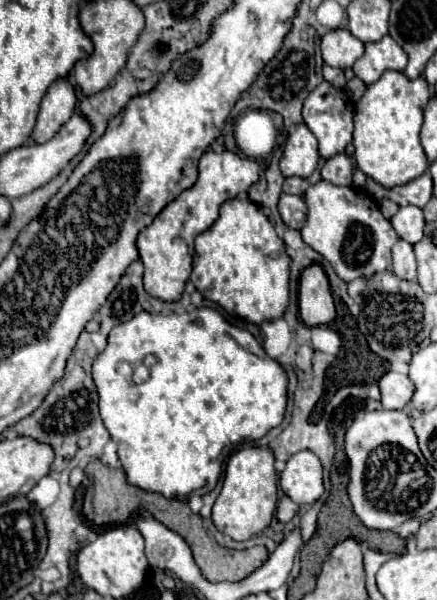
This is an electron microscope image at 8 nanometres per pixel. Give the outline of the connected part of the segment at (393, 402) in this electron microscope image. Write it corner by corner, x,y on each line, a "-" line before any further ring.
408,366
390,370
379,379
381,405
383,409
403,409
415,391
415,385
408,376

